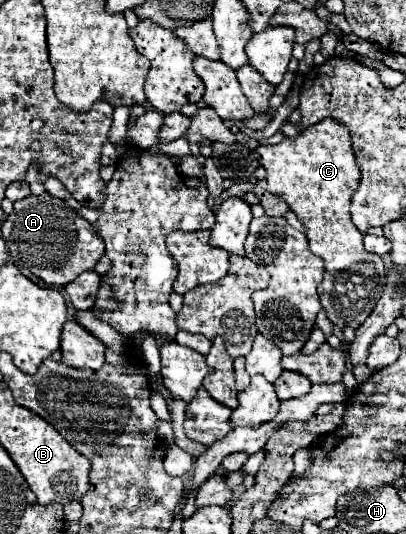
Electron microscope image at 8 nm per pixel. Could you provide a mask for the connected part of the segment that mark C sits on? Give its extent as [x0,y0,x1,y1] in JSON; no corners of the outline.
[256,118,384,276]

